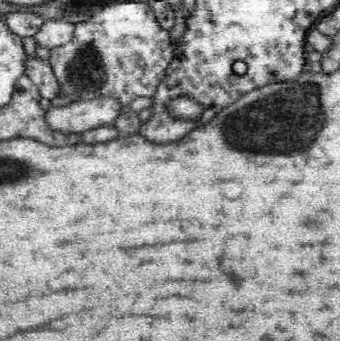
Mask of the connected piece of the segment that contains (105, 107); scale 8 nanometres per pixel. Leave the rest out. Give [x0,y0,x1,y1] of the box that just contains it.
[48,97,122,133]

